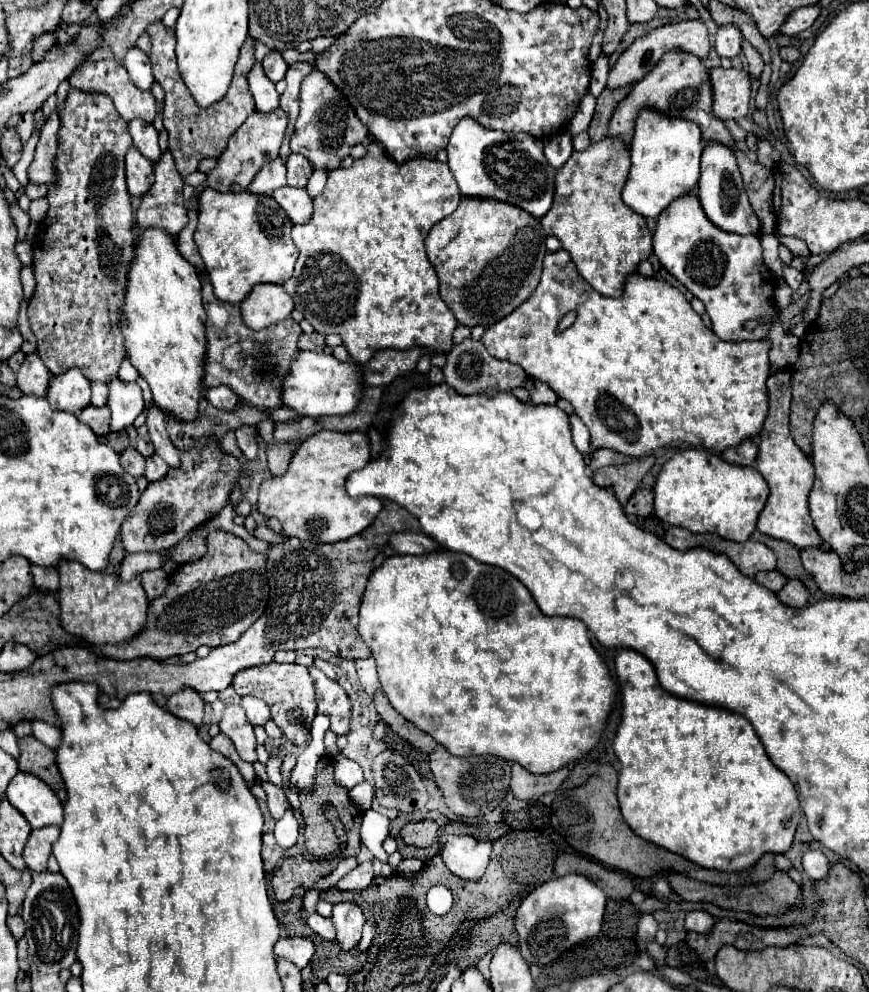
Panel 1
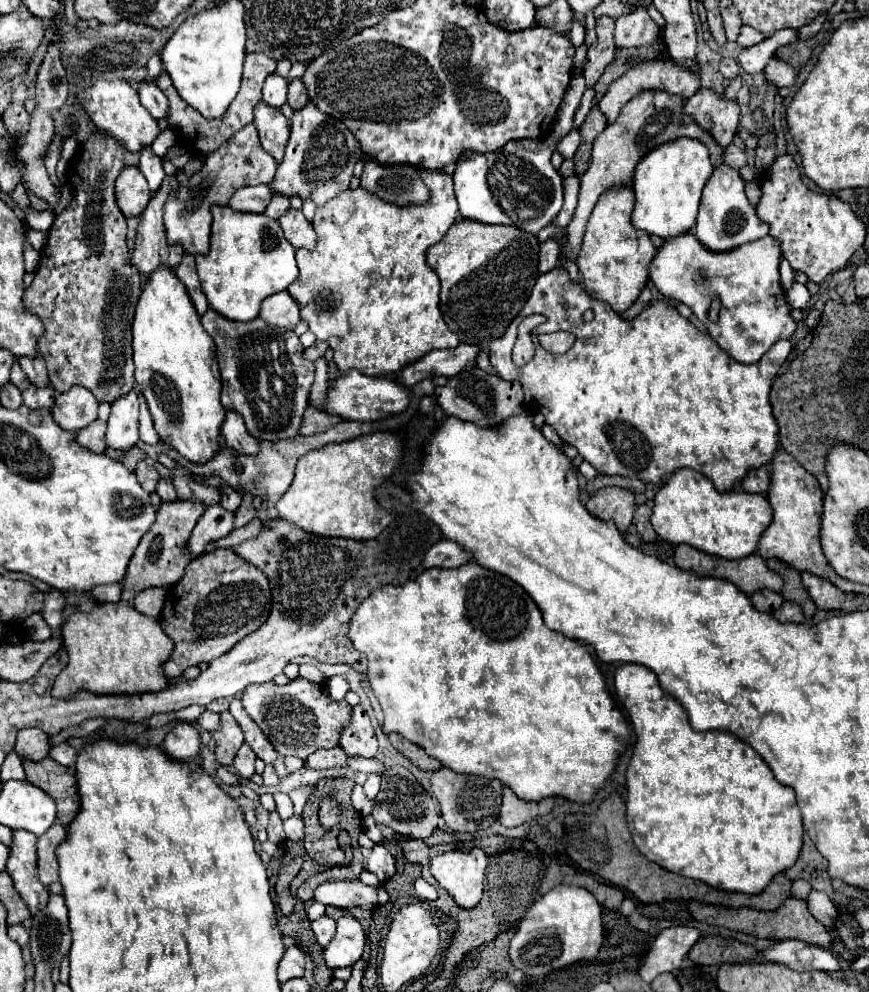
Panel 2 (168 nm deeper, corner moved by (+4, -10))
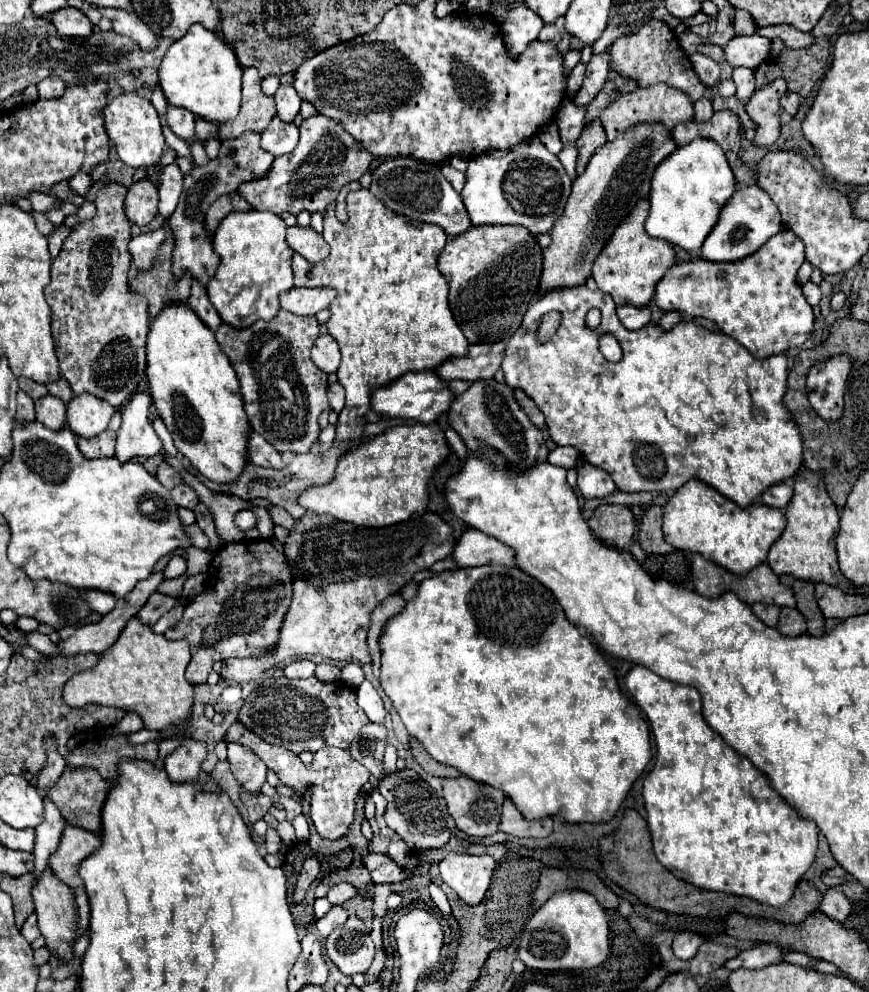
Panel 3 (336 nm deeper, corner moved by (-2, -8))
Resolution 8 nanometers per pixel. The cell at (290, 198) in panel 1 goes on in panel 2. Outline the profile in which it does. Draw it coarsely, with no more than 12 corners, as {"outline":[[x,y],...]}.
{"outline":[[300,210],[280,218],[286,240],[298,250],[316,248],[316,232]]}

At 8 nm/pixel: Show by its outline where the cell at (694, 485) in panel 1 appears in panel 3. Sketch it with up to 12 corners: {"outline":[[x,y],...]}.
{"outline":[[692,478],[664,506],[664,538],[746,574],[786,526]]}

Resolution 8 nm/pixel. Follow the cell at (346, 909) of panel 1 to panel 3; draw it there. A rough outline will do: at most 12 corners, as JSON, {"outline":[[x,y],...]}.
{"outline":[[350,916],[326,938],[326,952],[346,976],[374,960],[364,922]]}

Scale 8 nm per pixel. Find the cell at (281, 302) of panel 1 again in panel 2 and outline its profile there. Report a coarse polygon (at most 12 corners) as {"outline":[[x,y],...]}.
{"outline":[[286,290],[262,302],[260,318],[292,330],[300,304]]}

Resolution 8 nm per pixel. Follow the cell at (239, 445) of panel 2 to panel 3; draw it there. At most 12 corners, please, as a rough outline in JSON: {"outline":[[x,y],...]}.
{"outline":[[254,430],[248,434],[250,462],[284,466],[280,452]]}

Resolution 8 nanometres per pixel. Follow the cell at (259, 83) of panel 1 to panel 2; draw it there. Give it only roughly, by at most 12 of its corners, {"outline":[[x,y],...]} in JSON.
{"outline":[[254,108],[262,148],[280,162],[290,136],[282,110]]}

